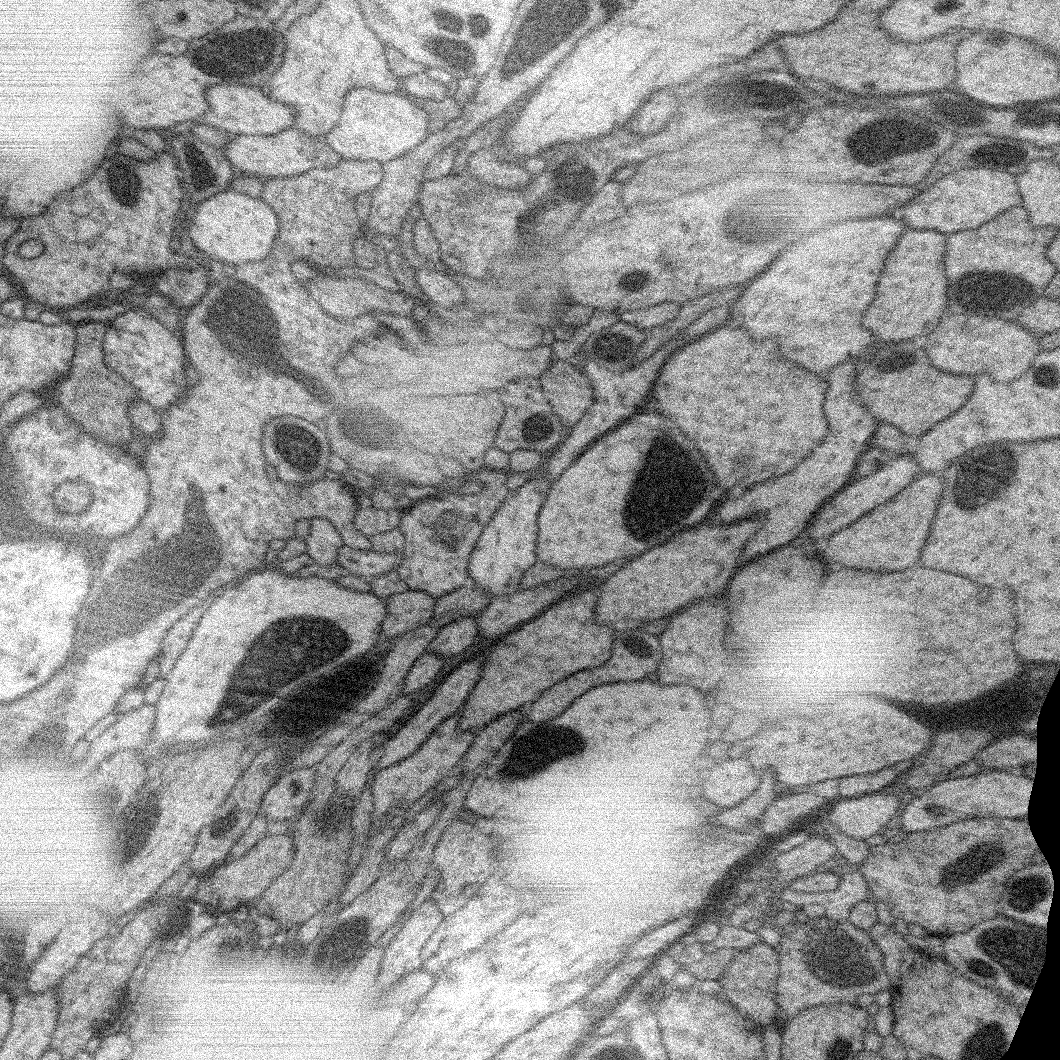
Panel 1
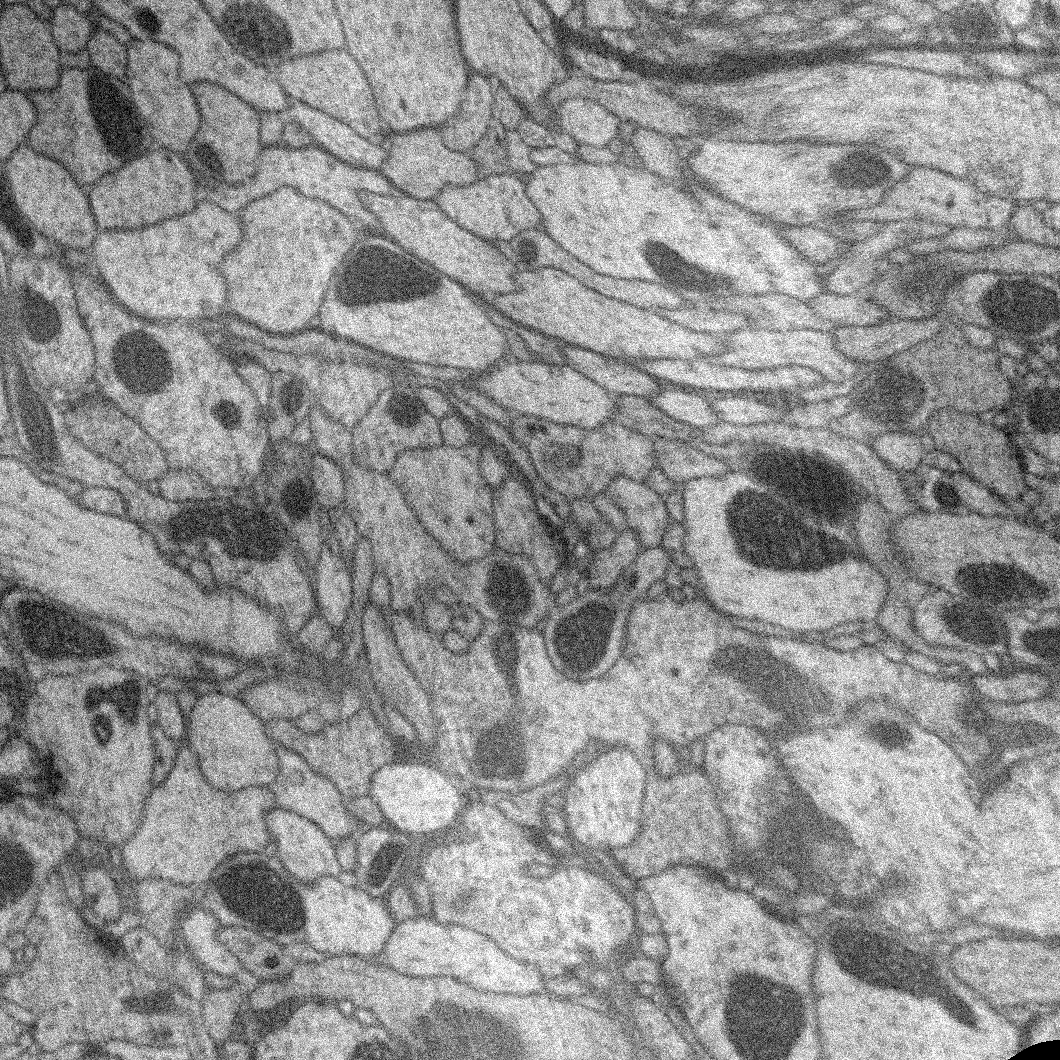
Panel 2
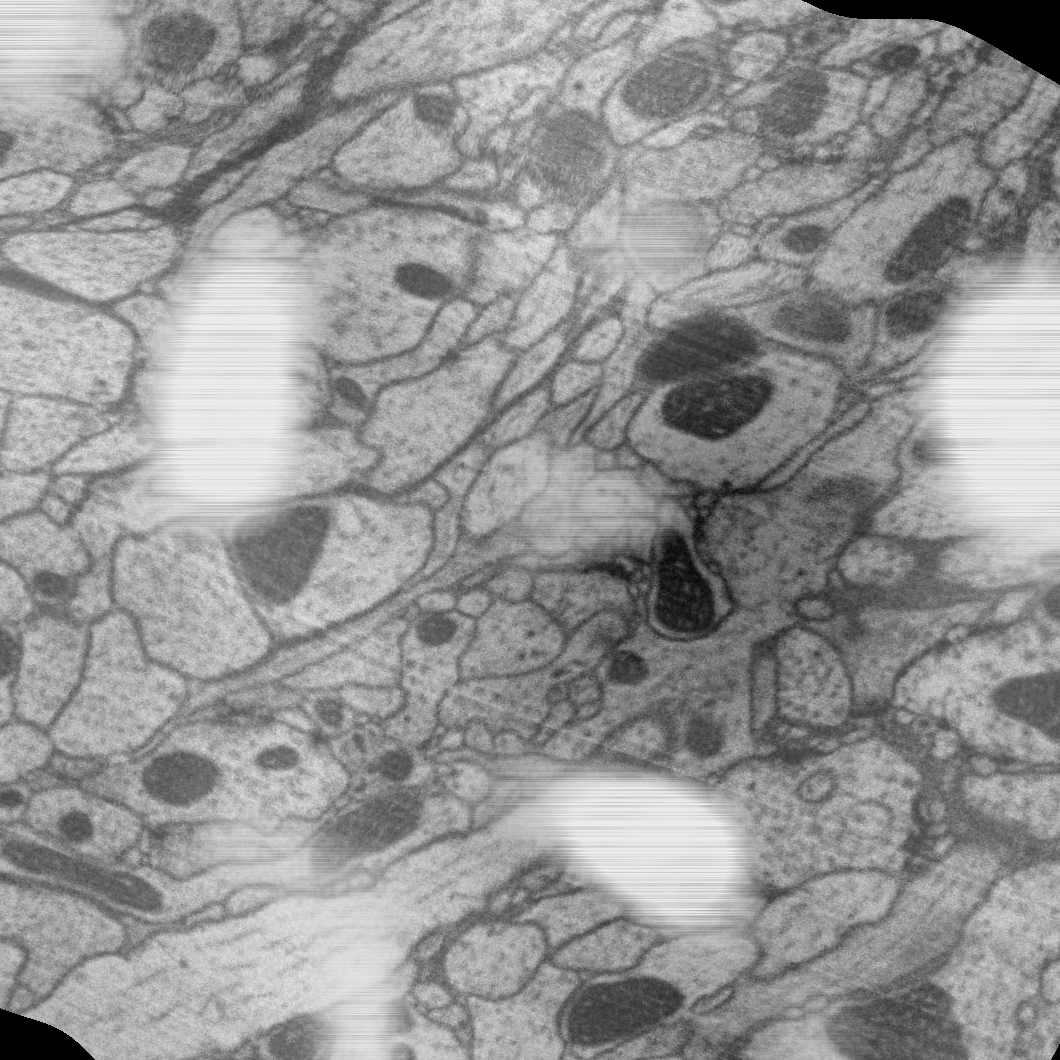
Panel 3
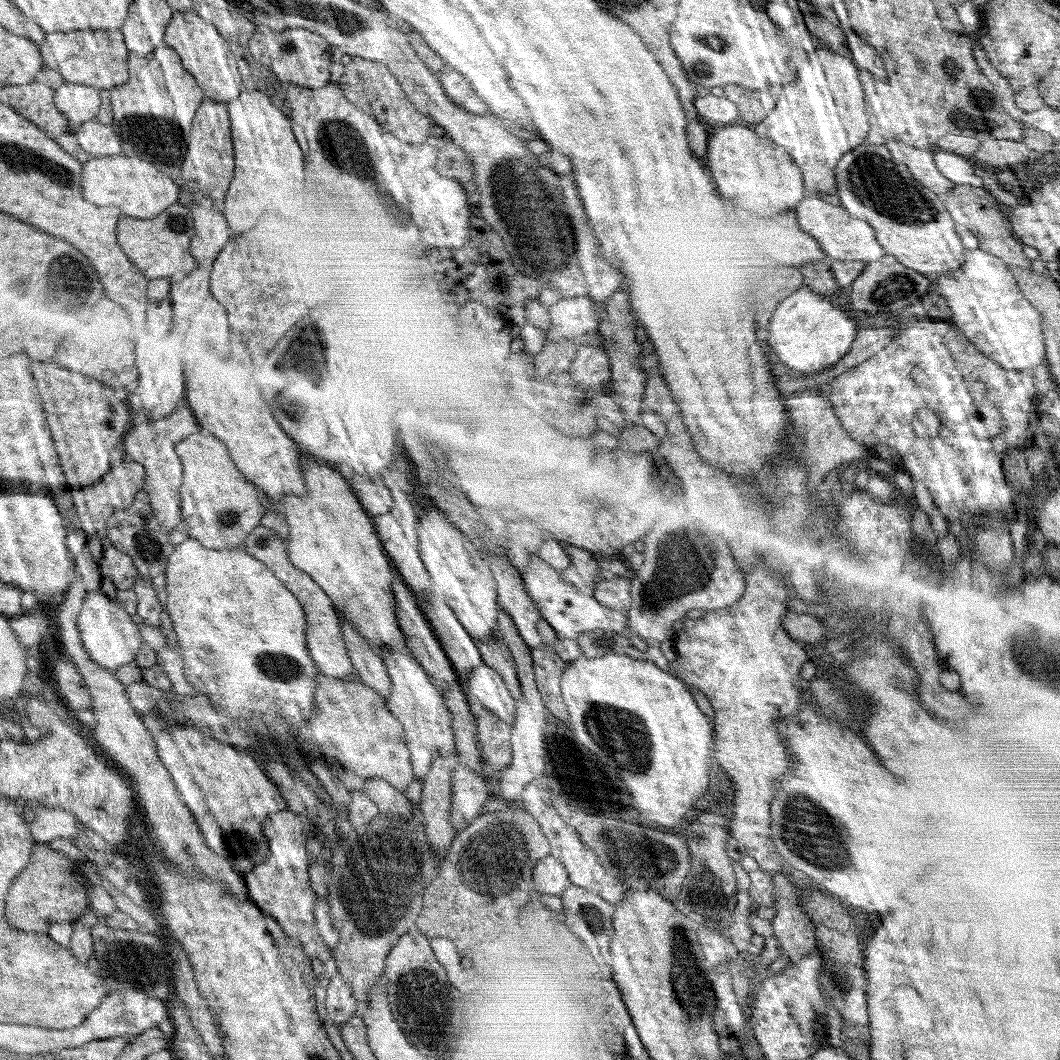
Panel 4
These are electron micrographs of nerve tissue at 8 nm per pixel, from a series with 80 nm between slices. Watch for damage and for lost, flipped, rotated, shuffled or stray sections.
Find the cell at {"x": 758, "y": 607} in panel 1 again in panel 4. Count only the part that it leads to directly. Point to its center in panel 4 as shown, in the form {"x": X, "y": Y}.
{"x": 153, "y": 443}

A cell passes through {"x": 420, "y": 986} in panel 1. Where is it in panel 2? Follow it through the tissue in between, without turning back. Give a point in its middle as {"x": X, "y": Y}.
{"x": 1030, "y": 224}

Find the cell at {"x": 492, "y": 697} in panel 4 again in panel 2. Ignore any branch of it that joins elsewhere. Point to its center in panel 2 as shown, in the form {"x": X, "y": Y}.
{"x": 687, "y": 406}

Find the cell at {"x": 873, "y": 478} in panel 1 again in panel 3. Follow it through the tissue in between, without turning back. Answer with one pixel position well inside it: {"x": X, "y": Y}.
{"x": 123, "y": 445}

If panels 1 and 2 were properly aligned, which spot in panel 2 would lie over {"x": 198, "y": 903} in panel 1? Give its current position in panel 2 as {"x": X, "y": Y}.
{"x": 1016, "y": 476}

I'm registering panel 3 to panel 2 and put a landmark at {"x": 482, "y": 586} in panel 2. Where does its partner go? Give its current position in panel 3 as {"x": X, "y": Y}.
{"x": 582, "y": 655}

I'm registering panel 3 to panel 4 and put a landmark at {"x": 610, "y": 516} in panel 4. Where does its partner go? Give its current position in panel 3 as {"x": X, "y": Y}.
{"x": 609, "y": 611}

